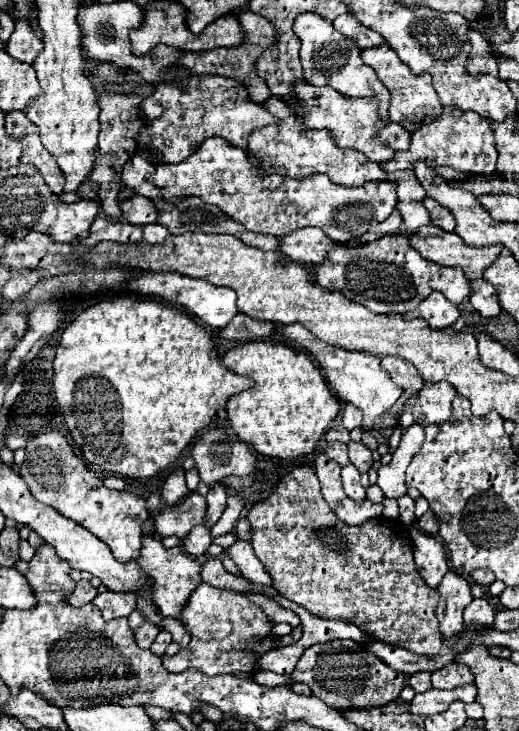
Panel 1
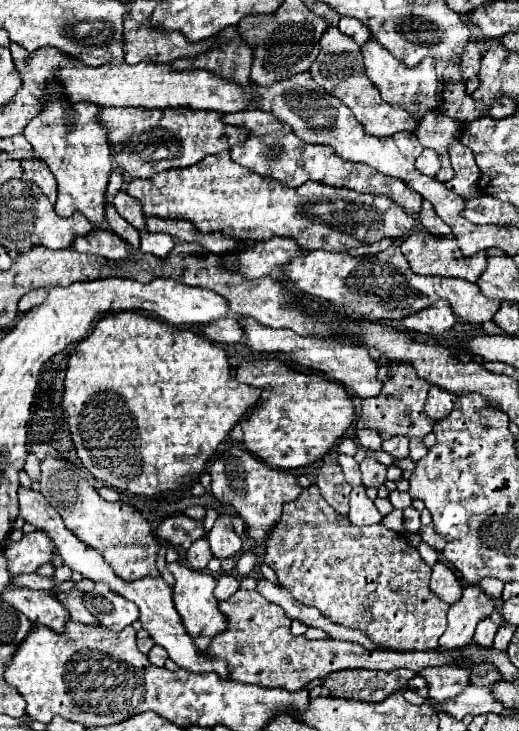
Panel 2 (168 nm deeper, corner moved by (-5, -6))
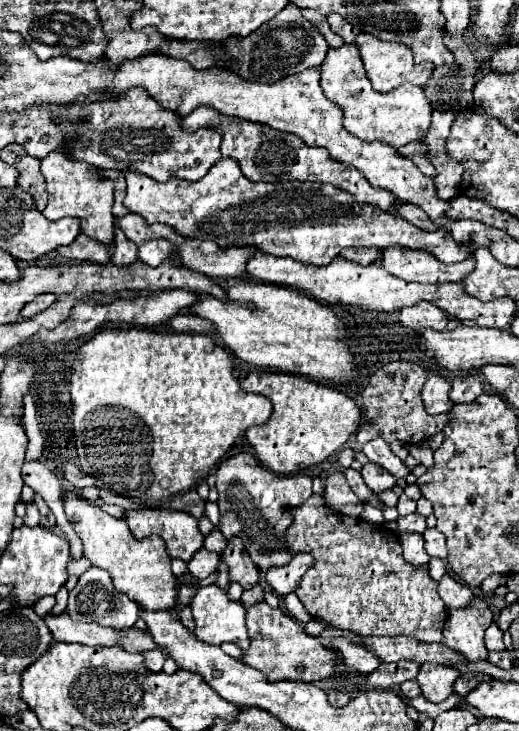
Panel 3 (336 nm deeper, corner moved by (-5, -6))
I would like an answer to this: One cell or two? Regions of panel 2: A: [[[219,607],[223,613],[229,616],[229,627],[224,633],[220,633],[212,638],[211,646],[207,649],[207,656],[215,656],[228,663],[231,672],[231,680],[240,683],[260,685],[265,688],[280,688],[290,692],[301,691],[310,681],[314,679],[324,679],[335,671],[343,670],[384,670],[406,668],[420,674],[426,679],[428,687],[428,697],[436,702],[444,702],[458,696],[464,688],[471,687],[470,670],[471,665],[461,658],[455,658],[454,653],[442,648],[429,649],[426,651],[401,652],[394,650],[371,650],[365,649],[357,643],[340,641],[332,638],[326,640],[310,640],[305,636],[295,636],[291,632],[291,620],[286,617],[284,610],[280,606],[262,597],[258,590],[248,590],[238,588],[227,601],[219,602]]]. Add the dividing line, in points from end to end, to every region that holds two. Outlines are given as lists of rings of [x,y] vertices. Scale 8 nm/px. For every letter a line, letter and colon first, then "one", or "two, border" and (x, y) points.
A: two, border (470, 665), (443, 664), (426, 666), (420, 673)

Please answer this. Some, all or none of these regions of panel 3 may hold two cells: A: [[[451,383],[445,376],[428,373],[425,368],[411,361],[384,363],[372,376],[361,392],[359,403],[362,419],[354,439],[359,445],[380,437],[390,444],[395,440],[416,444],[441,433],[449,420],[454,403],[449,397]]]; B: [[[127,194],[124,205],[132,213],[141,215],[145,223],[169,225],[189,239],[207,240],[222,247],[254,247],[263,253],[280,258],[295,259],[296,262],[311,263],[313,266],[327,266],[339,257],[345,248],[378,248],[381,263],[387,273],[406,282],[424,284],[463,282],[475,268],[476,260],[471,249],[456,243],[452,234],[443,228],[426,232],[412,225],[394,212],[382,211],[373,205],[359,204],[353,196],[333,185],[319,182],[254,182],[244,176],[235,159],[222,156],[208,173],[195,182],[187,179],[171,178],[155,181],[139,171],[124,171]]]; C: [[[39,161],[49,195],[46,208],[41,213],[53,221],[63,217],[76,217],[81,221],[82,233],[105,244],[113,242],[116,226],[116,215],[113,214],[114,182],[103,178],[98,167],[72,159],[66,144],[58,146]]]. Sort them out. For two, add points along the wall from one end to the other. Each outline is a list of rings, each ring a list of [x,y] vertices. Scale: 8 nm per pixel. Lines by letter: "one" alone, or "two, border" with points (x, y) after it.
A: two, border (428, 373), (420, 391), (423, 407), (429, 414), (433, 415), (442, 412), (448, 413)
B: two, border (381, 250), (390, 245), (427, 249), (439, 260), (447, 263), (471, 256)
C: one

